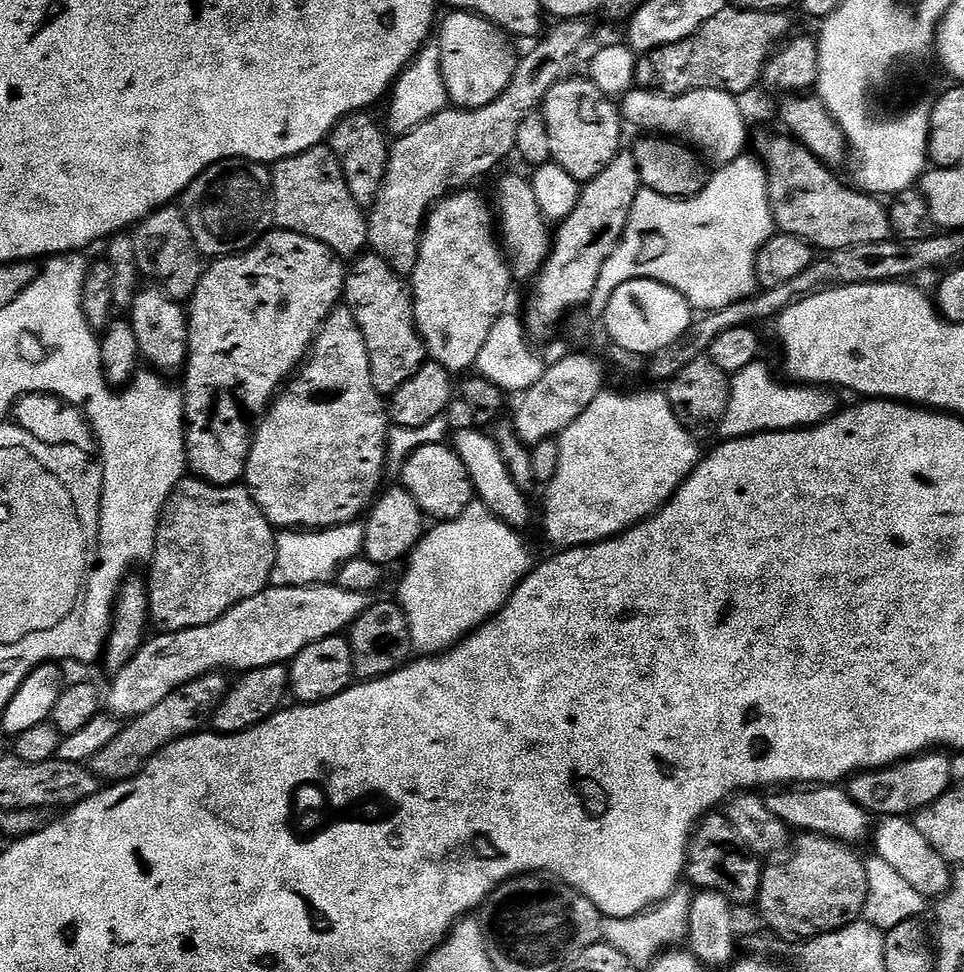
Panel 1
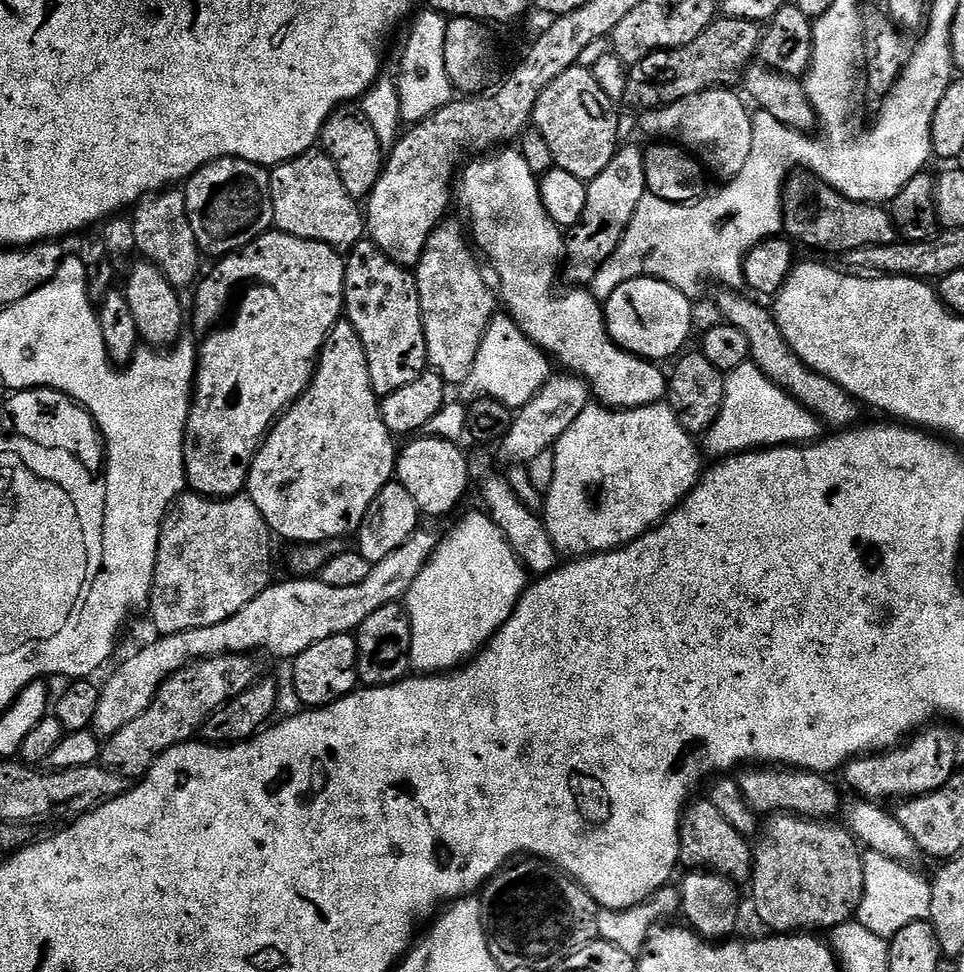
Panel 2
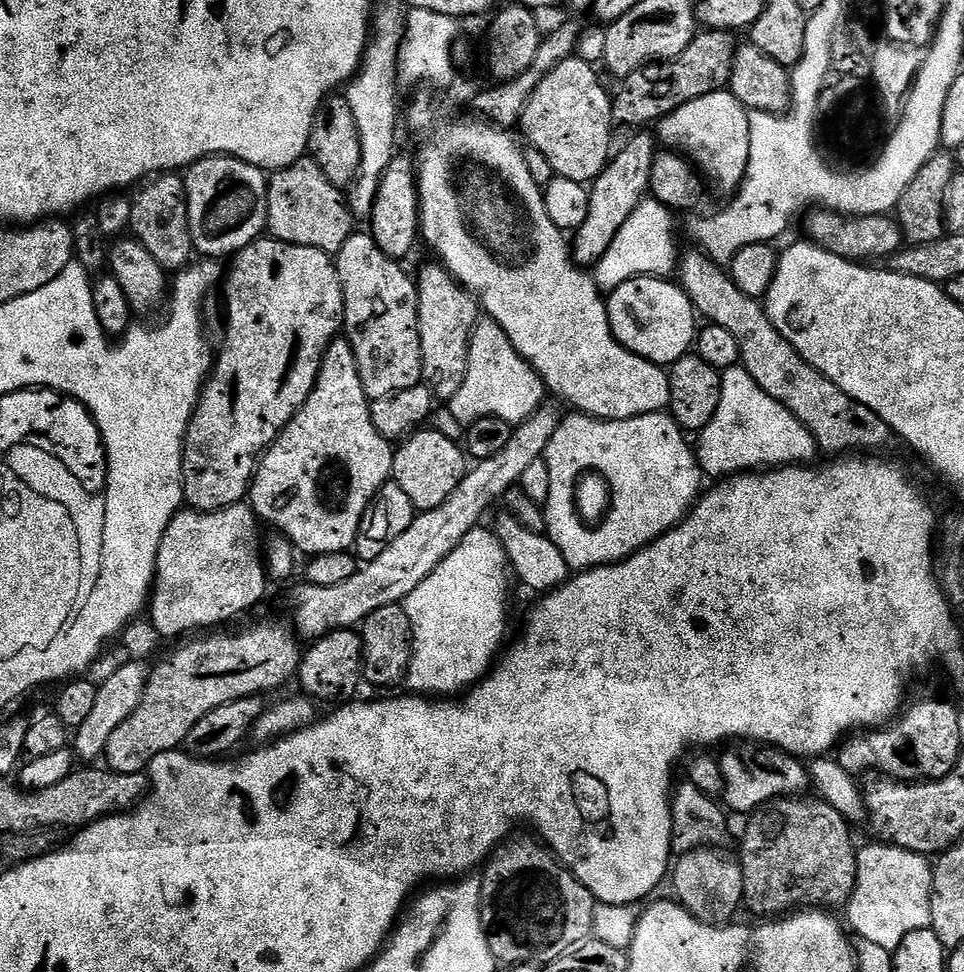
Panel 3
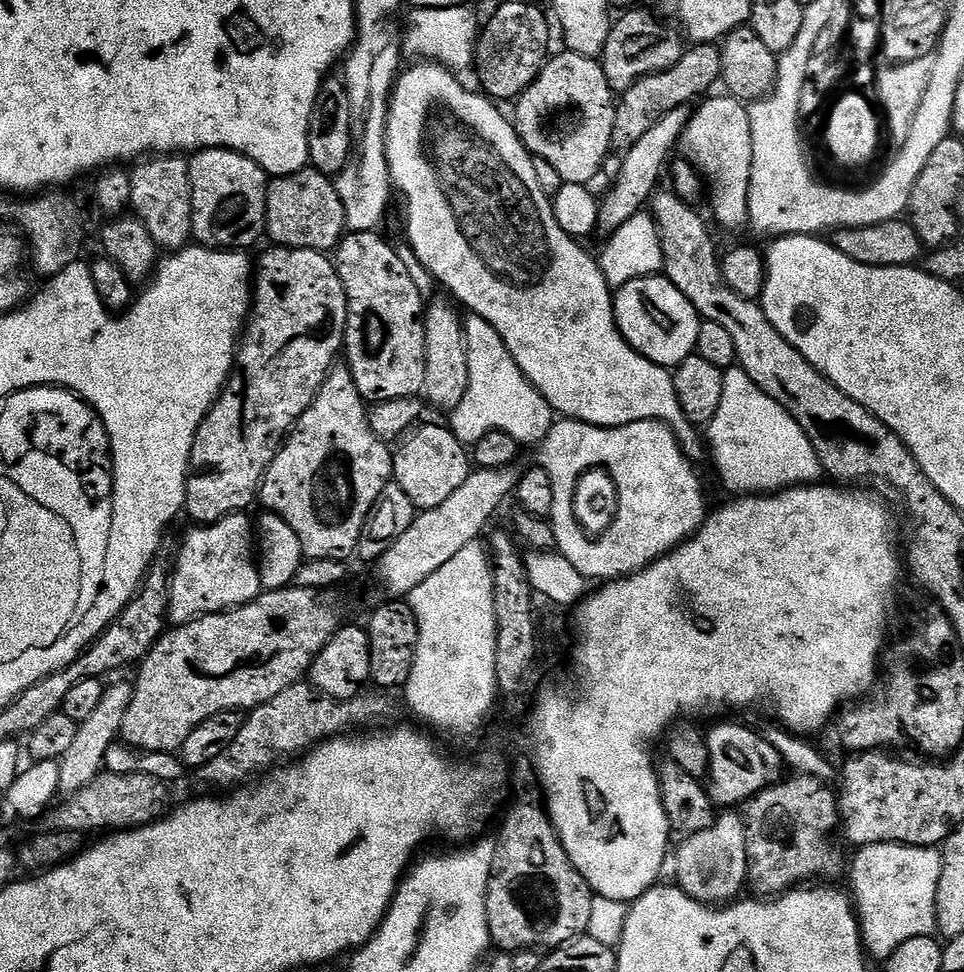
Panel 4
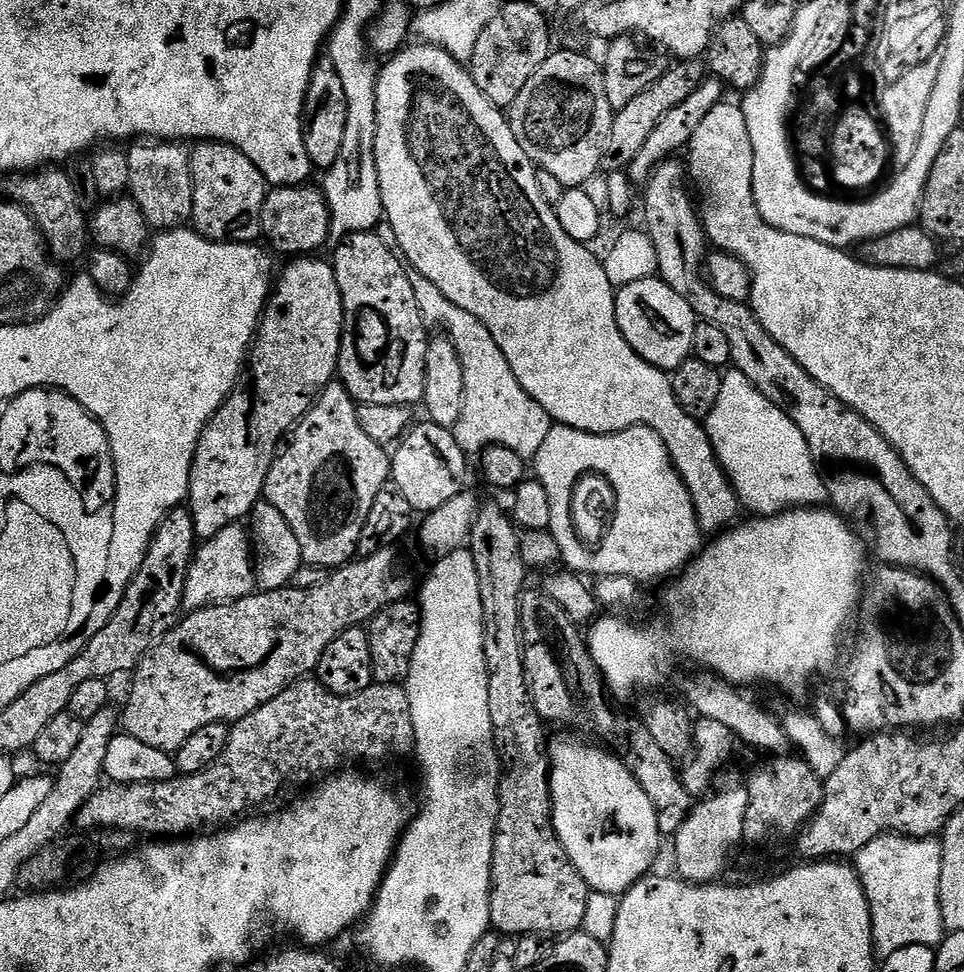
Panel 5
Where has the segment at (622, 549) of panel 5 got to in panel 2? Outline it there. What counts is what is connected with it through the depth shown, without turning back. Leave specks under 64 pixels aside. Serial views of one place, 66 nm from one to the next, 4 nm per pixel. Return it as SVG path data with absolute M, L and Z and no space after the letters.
M666 402L630 409L609 409L601 404L590 404L584 409L578 418L574 418L574 426L570 426L570 430L566 430L562 438L558 438L554 449L554 482L550 482L550 490L544 498L542 519L557 553L564 558L583 558L594 556L598 552L613 552L615 548L625 548L630 542L634 542L639 536L661 524L688 497L702 475L702 467L700 468L702 452L697 441L695 444L692 440L695 440L693 433L686 431L682 422L678 422L678 418Z

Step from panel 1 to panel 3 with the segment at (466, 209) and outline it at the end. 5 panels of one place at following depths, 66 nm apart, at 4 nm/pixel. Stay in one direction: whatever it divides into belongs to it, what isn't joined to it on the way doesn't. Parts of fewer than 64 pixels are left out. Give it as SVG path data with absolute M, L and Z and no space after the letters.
M439 262L428 264L418 275L420 290L420 341L422 342L423 383L431 388L437 401L447 402L462 390L468 369L468 347L472 330L482 316L475 296L463 288Z

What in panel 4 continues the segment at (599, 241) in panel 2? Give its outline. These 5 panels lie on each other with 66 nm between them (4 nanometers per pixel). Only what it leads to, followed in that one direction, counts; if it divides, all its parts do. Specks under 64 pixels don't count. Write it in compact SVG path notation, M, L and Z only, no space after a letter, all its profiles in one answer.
M685 106L678 110L670 110L657 124L650 126L647 134L642 134L638 142L626 153L623 153L620 164L620 173L616 176L616 181L612 184L612 189L608 192L608 197L600 200L600 223L599 231L604 234L611 234L618 231L630 218L641 215L640 208L651 201L654 193L657 191L656 183L660 180L660 171L665 171L670 157L677 151L680 135L684 133L684 128L688 125L688 119L691 118L693 109Z

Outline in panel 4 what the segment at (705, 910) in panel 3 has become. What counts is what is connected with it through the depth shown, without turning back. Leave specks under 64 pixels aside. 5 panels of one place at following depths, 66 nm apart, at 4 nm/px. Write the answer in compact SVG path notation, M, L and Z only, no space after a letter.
M724 810L713 819L706 830L679 841L680 849L675 849L675 883L690 898L703 904L724 906L735 901L745 891L748 883L748 859L746 858L746 834L744 816L736 810Z

